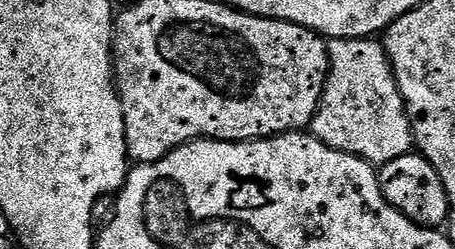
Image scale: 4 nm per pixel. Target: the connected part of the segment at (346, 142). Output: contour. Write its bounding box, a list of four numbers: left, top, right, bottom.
[311,39,414,165]

